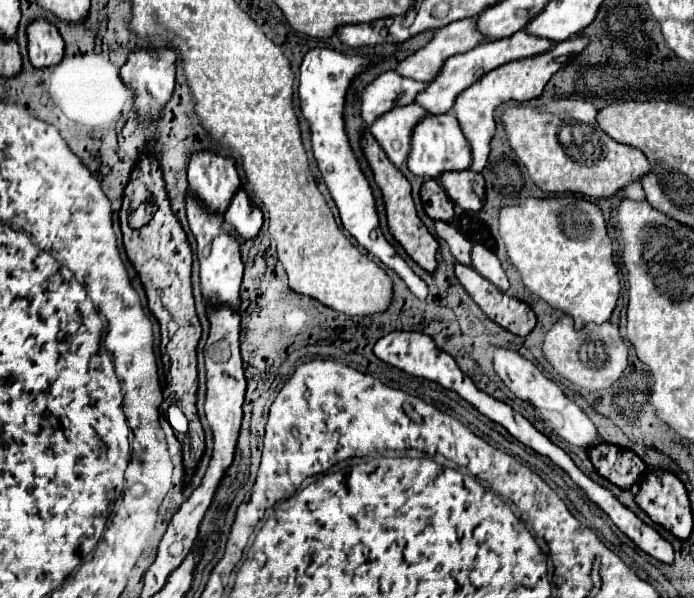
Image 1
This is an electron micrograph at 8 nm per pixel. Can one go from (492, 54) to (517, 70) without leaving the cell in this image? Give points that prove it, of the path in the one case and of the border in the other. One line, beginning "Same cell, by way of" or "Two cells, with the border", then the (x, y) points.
Two cells, with the border (458, 97), (464, 90), (467, 90), (467, 87), (478, 81), (479, 75), (486, 75), (489, 71), (511, 61), (544, 53), (552, 47), (552, 42)

